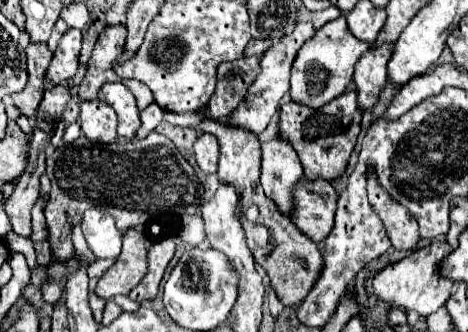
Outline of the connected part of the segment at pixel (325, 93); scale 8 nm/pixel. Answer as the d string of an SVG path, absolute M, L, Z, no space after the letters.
M339 16L331 22L327 22L325 26L321 26L313 38L309 38L291 68L291 100L299 102L299 104L307 104L311 108L319 108L323 104L327 104L331 98L343 94L353 80L353 72L355 72L355 64L359 60L359 56L369 48L367 42L357 40L349 28L347 28L347 20L345 16Z

